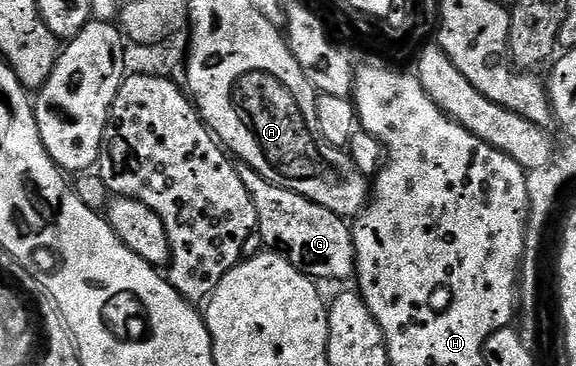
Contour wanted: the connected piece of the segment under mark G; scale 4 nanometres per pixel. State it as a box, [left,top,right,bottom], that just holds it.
[234,161,356,281]

